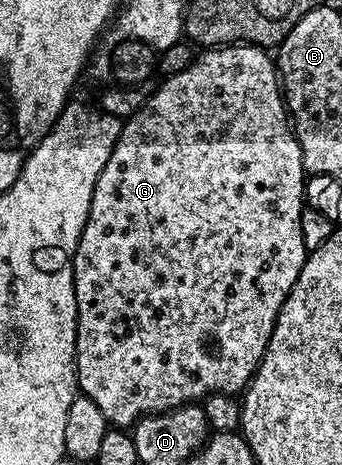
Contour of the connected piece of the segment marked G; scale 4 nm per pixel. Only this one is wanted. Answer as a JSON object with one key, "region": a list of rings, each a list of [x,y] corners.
{"region":[[[224,45],[214,49],[207,49],[198,56],[197,61],[193,62],[190,67],[183,72],[177,72],[176,75],[168,75],[163,79],[164,83],[156,91],[152,90],[148,94],[146,103],[143,108],[130,119],[123,123],[123,131],[119,134],[119,139],[115,142],[113,153],[109,161],[105,161],[105,169],[101,169],[101,177],[97,177],[97,185],[93,189],[93,201],[89,209],[89,217],[85,221],[85,229],[79,238],[79,244],[75,250],[75,300],[77,301],[77,325],[75,326],[75,378],[77,380],[78,390],[101,413],[105,413],[108,424],[115,429],[131,429],[143,418],[144,415],[158,415],[161,411],[172,411],[174,407],[182,407],[190,404],[192,401],[202,401],[208,395],[234,395],[238,396],[246,388],[251,379],[255,376],[255,371],[259,368],[259,362],[263,359],[265,349],[269,345],[269,337],[275,328],[277,313],[281,305],[285,305],[285,297],[293,289],[301,269],[305,265],[309,254],[309,248],[305,241],[301,241],[301,213],[305,209],[305,172],[303,170],[303,158],[299,142],[295,139],[295,132],[289,122],[289,112],[287,104],[283,101],[283,92],[281,90],[281,80],[277,70],[277,63],[274,58],[271,59],[266,50],[254,45]]]}

